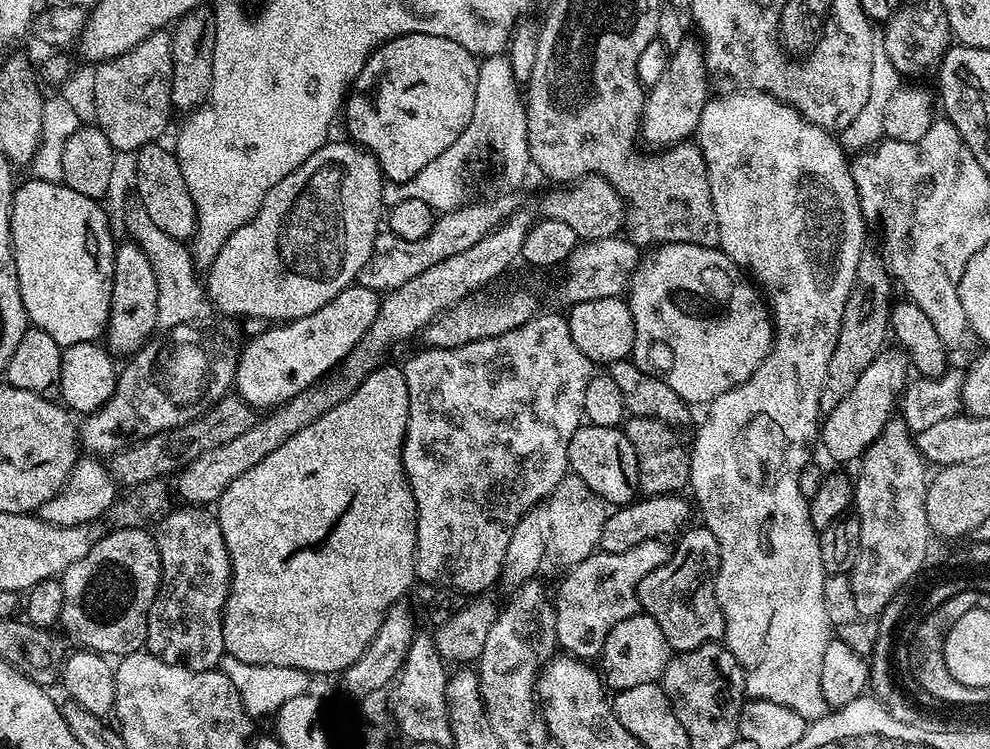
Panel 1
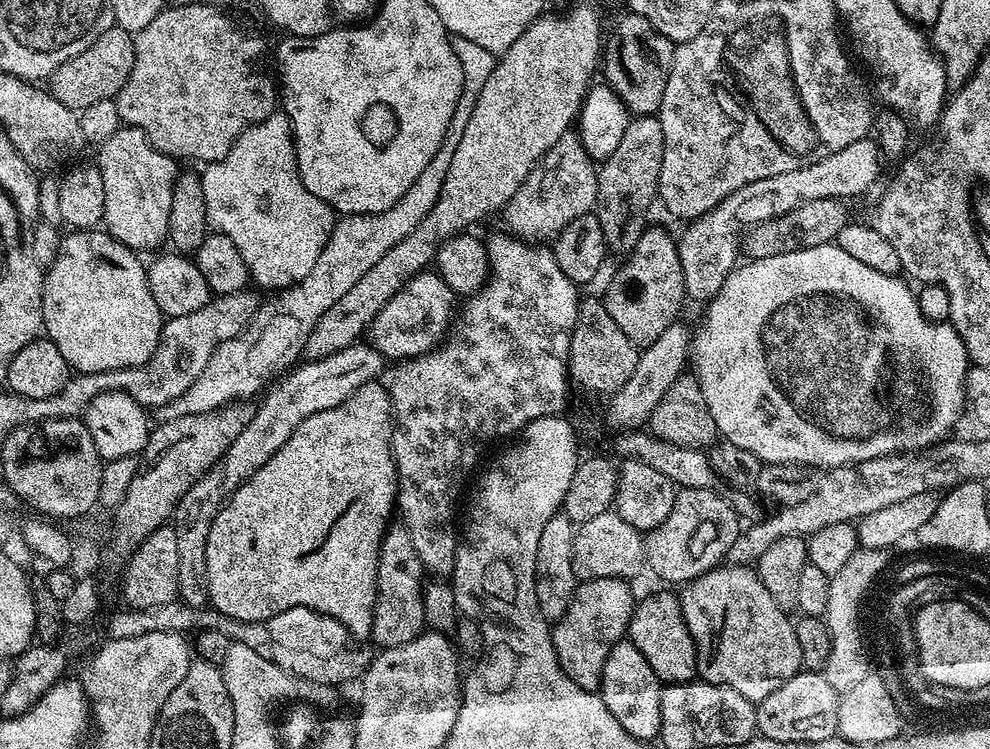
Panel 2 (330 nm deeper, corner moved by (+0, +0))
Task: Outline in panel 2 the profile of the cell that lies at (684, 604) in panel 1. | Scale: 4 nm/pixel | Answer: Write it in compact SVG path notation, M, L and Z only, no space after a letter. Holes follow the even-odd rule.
M730 563L714 567L706 574L702 574L698 578L694 578L683 585L678 597L682 614L684 615L684 621L696 643L696 671L699 679L703 683L725 684L730 690L738 690L738 694L742 694L742 698L758 702L762 698L766 698L766 694L774 694L774 690L778 690L778 686L782 686L782 682L794 678L801 672L804 659L802 658L802 650L798 646L795 623L791 619L788 621L789 613L785 609L780 608L778 602L774 602L774 598L770 598L770 590L766 590L766 586L762 586L760 577L756 575L751 567L743 564Z

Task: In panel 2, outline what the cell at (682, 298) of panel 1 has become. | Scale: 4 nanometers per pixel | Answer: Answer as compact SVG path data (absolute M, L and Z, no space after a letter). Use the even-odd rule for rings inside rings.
M834 242L823 244L822 246L814 246L810 250L794 250L790 254L778 254L774 258L762 258L761 260L748 260L729 273L725 281L722 282L721 289L718 290L716 296L707 301L708 313L704 316L704 321L700 324L700 329L695 329L694 335L691 337L691 355L690 355L690 372L696 377L696 380L702 386L702 398L706 402L706 406L710 410L710 418L714 418L714 426L717 433L723 439L728 440L734 446L742 446L742 450L750 450L750 454L754 454L764 464L803 464L805 468L815 468L817 470L831 470L833 468L841 468L847 464L861 464L870 458L882 458L883 456L894 456L897 454L919 454L934 444L939 444L955 429L956 419L964 410L966 403L964 399L964 378L968 374L970 361L968 351L962 342L962 338L956 333L956 329L948 322L933 322L922 314L920 302L915 291L911 292L906 285L896 276L887 276L878 270L874 270L870 266L866 266L866 262L858 262L858 258L850 258L850 254L846 254L846 250L842 250ZM940 376L940 384L928 384L928 380L936 380ZM948 432L948 433L947 433Z

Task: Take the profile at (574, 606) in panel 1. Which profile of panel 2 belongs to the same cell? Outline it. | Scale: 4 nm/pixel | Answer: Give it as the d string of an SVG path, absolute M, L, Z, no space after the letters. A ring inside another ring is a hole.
M619 576L583 581L572 596L568 612L558 621L558 626L552 628L558 662L564 673L578 682L582 690L595 692L599 689L602 670L613 644L625 639L634 607L632 588L628 584L631 583Z

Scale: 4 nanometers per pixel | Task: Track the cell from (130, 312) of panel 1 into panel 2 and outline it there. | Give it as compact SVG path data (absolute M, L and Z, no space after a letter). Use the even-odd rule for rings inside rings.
M121 126L105 144L99 145L98 152L100 152L98 165L102 178L102 190L105 191L105 212L102 224L108 235L137 254L144 254L147 248L156 248L160 243L163 245L168 238L172 191L178 175L177 161L152 147L146 134L142 134L142 130L127 126Z

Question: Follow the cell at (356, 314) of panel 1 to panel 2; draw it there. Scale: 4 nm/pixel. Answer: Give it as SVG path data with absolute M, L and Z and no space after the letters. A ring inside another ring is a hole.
M432 270L419 272L417 276L412 276L407 286L398 294L394 294L394 298L390 298L390 302L386 302L386 306L382 306L379 314L372 319L370 343L381 356L392 362L399 362L410 356L426 354L449 335L450 325L454 320L454 309L457 307L456 303L458 304L456 293L450 290L450 286L446 286L446 282L439 274Z

